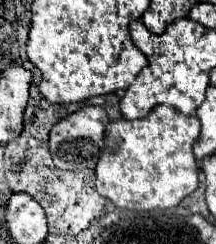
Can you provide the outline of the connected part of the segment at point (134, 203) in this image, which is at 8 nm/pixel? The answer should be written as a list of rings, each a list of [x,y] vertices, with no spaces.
[[[157,105],[143,119],[111,121],[105,131],[105,149],[95,167],[97,191],[121,209],[151,211],[151,209],[177,207],[199,185],[199,167],[193,155],[193,143],[197,137],[199,137],[199,119],[195,115],[183,115],[181,111],[169,105]]]

